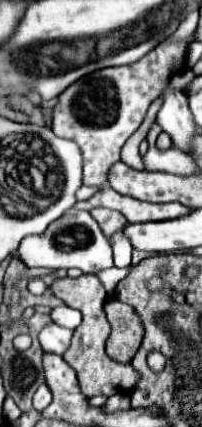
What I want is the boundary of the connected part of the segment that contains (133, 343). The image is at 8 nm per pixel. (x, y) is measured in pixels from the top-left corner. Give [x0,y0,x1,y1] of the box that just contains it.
[105,298,143,362]

